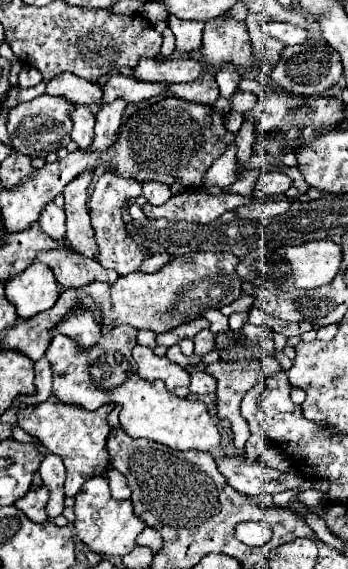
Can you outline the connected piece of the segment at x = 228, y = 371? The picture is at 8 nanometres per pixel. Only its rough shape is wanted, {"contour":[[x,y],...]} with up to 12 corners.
{"contour":[[276,357],[190,365],[218,381],[218,417],[232,423],[236,455],[250,437],[240,401],[282,369]]}

